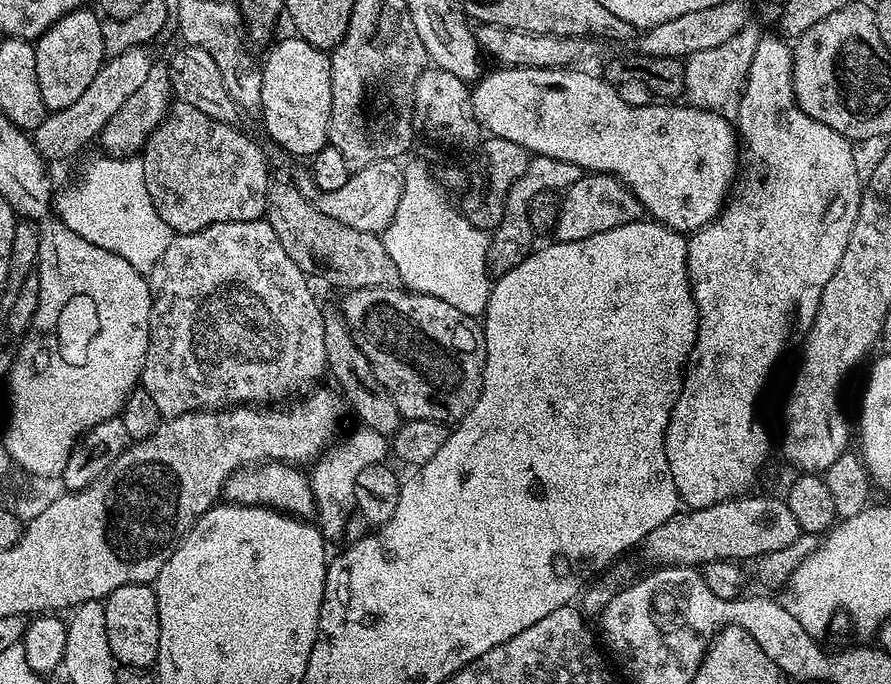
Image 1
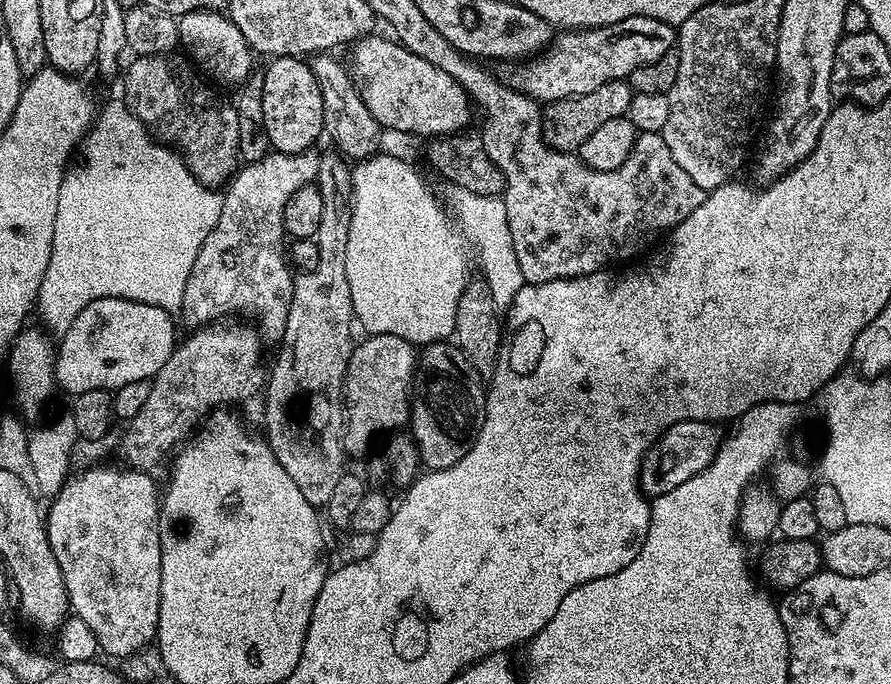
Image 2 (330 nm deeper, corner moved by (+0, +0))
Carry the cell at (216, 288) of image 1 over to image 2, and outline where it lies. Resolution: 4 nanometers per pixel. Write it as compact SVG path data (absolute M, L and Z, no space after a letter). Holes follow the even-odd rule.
M272 150L260 161L256 161L253 164L245 163L243 167L237 171L236 175L232 177L226 188L228 193L225 191L222 196L220 218L216 223L214 230L212 230L206 238L206 242L202 242L202 250L198 252L198 258L194 262L194 266L190 272L190 278L186 284L186 290L184 291L182 315L184 315L190 323L194 324L192 326L207 326L213 322L223 321L225 318L232 318L232 315L234 315L235 312L249 312L250 315L256 316L257 322L260 323L258 332L265 341L280 340L284 336L284 331L286 331L286 333L289 331L288 311L291 306L294 272L293 269L288 269L288 264L284 261L284 252L286 256L286 244L284 248L284 240L286 241L286 233L284 231L284 211L286 210L286 202L290 202L290 194L294 194L294 190L298 190L302 186L313 183L313 181L317 179L315 176L318 175L319 172L321 175L322 164L320 168L320 156L316 153L316 150L295 152L294 154L286 154L285 152Z

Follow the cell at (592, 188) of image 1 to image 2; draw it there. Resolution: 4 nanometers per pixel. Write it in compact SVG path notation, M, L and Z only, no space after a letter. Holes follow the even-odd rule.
M390 12L390 16L392 16L392 21L390 22L390 18L386 18L383 23L389 29L394 30L395 39L400 41L406 50L418 54L418 58L426 58L426 62L430 62L430 66L434 66L438 70L450 74L450 78L454 78L454 82L461 84L464 91L474 101L475 107L478 109L478 120L480 116L480 129L478 129L480 141L486 150L486 154L491 158L492 164L504 176L504 195L502 199L506 206L506 218L510 226L510 238L514 242L514 254L518 258L518 270L522 270L522 278L525 284L541 284L542 282L550 282L551 280L573 280L575 276L585 276L591 272L607 269L609 266L612 266L615 260L628 260L631 256L638 255L659 232L665 231L664 233L667 233L669 230L678 227L683 220L690 218L690 214L694 214L694 210L698 210L698 206L702 206L706 189L698 186L698 182L694 182L694 178L690 178L690 174L686 174L686 170L682 170L682 166L678 166L678 162L674 162L674 154L670 154L670 146L666 146L661 133L639 133L636 138L634 150L630 150L630 158L626 158L626 162L622 162L622 166L618 166L618 170L606 170L603 172L602 170L588 168L580 161L579 155L571 152L557 152L555 148L552 148L544 141L542 118L540 117L542 108L531 96L527 96L525 92L518 91L517 88L511 88L510 85L504 83L499 75L491 76L484 69L487 67L483 63L465 56L454 46L446 46L446 42L440 42L440 44L436 44L436 42L416 42L416 32L412 34L406 26L400 26L400 16L398 14L392 14Z

